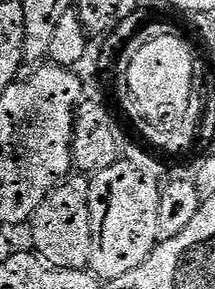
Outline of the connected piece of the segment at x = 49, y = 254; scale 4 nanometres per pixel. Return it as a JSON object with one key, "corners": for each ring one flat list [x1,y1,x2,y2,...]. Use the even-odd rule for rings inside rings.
{"corners":[[72,176,60,183,30,219,35,253,49,266,83,270,92,255,92,221,88,203,89,179],[80,177,80,178,76,178]]}

